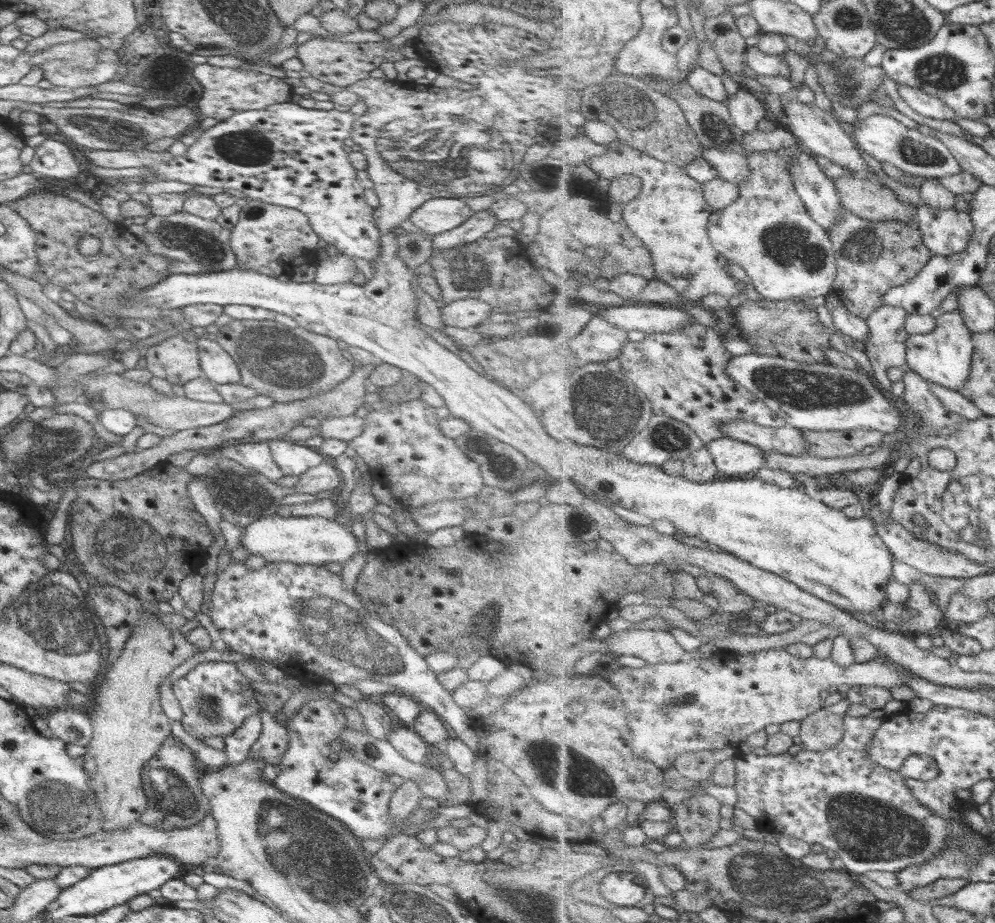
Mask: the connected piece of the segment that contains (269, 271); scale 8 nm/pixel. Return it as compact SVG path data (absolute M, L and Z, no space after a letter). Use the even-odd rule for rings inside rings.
M247 200L247 204L240 208L237 224L229 231L228 243L236 260L236 268L273 278L283 278L285 266L291 268L305 264L309 258L302 257L303 254L315 252L322 246L318 234L311 230L305 214L293 208L273 206L259 200Z

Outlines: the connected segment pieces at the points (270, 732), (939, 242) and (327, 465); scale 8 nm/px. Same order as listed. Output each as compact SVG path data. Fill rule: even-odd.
M261 710L260 733L251 745L248 757L277 765L288 747L289 735L285 726L275 721L275 716Z
M923 203L919 204L915 225L922 232L924 243L931 249L934 255L951 256L963 253L969 248L976 226L969 213L955 210L933 210Z
M323 459L317 466L308 468L298 476L292 486L297 494L317 494L324 490L337 491L341 486L342 476L333 467L330 459Z

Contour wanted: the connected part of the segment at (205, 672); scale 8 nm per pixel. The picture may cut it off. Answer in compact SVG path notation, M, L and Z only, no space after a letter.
M201 662L196 664L172 684L172 694L180 704L183 716L180 722L192 737L225 737L235 732L248 716L260 710L253 697L249 681L243 677L232 662Z

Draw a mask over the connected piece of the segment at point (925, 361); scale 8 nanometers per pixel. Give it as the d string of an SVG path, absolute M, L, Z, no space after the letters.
M959 308L950 313L943 313L937 319L933 332L909 336L906 341L908 369L945 388L962 390L967 379L970 378L976 350L972 334L973 331L964 323L964 317Z

